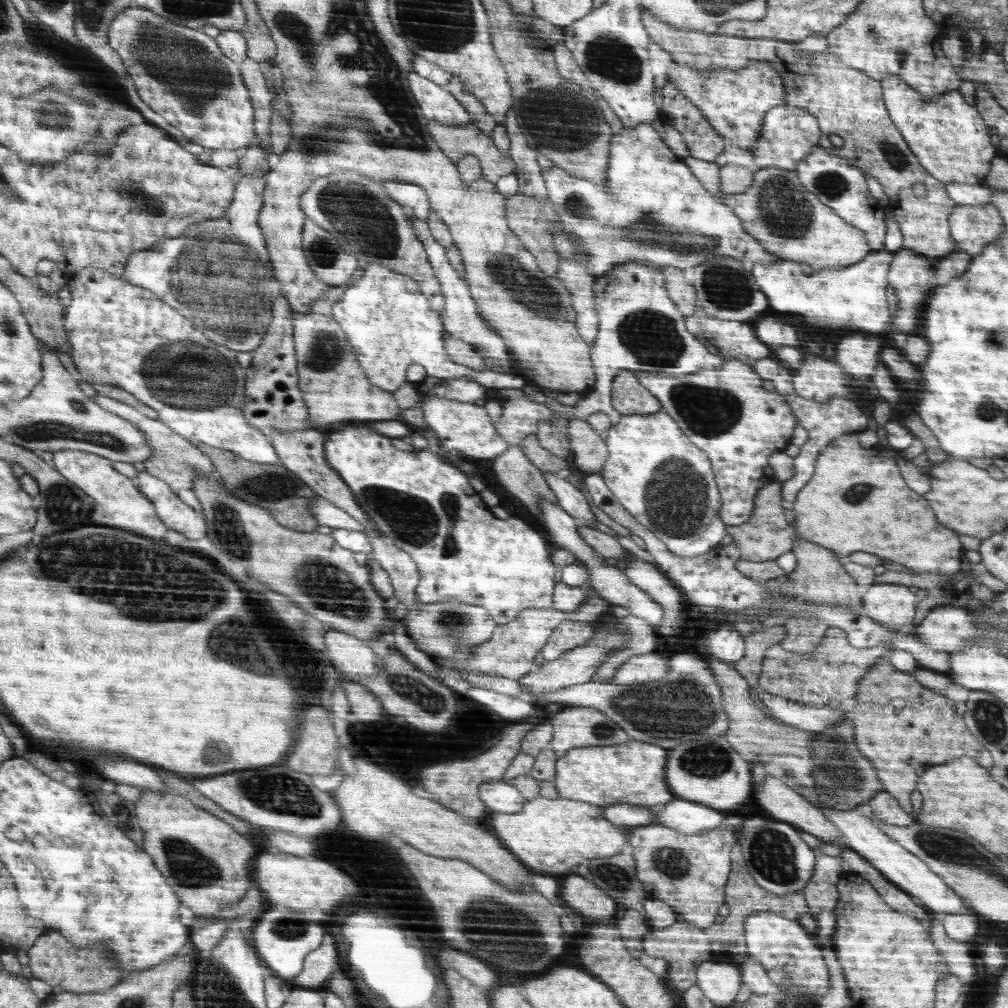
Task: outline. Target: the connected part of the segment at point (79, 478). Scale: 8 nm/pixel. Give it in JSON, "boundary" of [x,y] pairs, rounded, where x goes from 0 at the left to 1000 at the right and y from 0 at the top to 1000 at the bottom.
{"boundary":[[[66,444],[54,448],[52,459],[62,471],[65,471],[65,474],[80,482],[91,494],[96,495],[96,504],[92,508],[92,520],[125,524],[137,530],[141,528],[143,532],[149,532],[155,536],[165,534],[169,524],[159,516],[155,508],[155,500],[133,481],[132,474],[113,465],[114,457],[95,449]]]}

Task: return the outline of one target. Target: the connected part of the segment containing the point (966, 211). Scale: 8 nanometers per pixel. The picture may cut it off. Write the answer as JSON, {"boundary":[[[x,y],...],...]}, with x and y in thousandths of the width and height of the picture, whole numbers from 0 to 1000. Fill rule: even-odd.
{"boundary":[[[951,202],[944,208],[941,227],[949,240],[950,249],[967,255],[981,240],[997,230],[996,216],[986,203]]]}

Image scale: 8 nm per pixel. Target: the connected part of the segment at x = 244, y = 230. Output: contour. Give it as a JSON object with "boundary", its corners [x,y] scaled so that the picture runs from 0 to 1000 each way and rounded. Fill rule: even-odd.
{"boundary":[[[241,175],[235,183],[235,192],[227,210],[220,216],[211,216],[189,224],[188,230],[173,238],[164,238],[149,248],[134,252],[126,262],[123,276],[135,284],[152,288],[174,304],[194,321],[207,335],[236,349],[251,349],[267,330],[271,317],[272,297],[280,292],[275,272],[272,272],[270,254],[258,223],[262,203],[263,177]]]}

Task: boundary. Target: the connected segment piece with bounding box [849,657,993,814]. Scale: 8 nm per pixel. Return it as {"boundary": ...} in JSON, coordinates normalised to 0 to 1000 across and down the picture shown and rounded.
{"boundary":[[[873,652],[870,659],[861,664],[850,679],[850,688],[846,691],[849,692],[849,698],[845,700],[842,710],[846,713],[848,737],[852,745],[870,762],[870,771],[877,784],[888,792],[898,807],[905,808],[906,805],[903,787],[910,780],[911,762],[935,759],[952,751],[965,752],[979,763],[985,761],[983,748],[957,719],[955,709],[950,708],[946,701],[946,694],[915,681],[905,668],[891,665],[879,652]]]}

